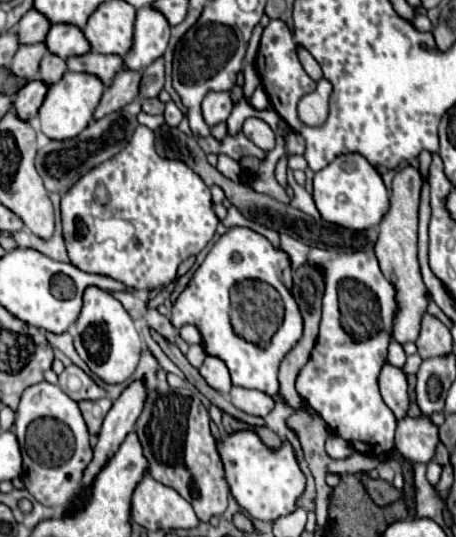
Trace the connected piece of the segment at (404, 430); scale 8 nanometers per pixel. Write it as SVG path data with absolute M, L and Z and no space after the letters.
M426 414L418 418L404 418L396 430L396 450L414 464L428 464L436 454L438 428Z

